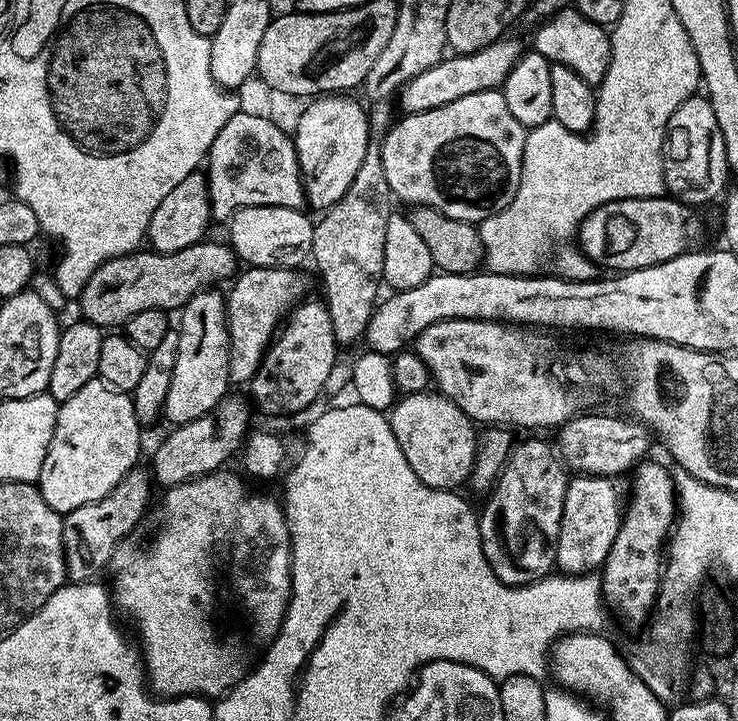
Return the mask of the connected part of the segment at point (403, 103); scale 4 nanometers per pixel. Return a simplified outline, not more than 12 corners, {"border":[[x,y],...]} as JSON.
{"border":[[501,38],[445,55],[398,93],[413,116],[499,89],[526,48]]}

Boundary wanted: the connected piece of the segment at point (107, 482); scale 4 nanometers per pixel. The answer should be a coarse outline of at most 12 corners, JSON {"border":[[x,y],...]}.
{"border":[[99,378],[58,410],[38,481],[65,514],[137,467],[129,393]]}

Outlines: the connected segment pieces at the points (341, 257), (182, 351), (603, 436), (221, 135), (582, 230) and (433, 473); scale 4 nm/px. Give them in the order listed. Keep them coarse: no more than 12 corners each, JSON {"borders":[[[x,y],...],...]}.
{"borders":[[[380,144],[315,221],[337,345],[368,330],[394,197]],[[220,290],[179,309],[178,359],[162,413],[194,422],[229,395]],[[627,415],[575,416],[555,433],[573,473],[616,478],[654,433]],[[235,112],[206,157],[210,210],[303,209],[295,139]],[[665,194],[598,206],[585,257],[617,273],[689,251],[699,211]],[[439,391],[391,409],[410,470],[456,490],[475,464],[477,425]]]}

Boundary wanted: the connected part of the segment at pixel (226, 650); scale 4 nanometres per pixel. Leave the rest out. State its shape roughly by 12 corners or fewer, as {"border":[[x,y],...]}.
{"border":[[214,471],[112,555],[161,698],[244,679],[220,580],[263,642],[292,597],[281,501]]}

